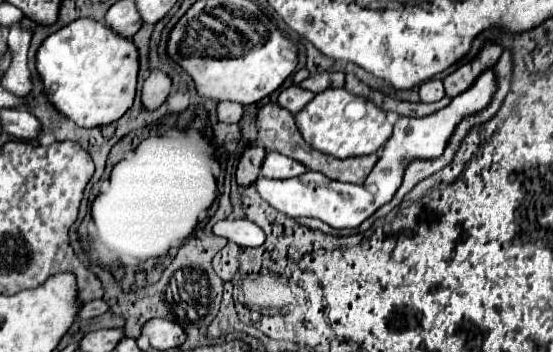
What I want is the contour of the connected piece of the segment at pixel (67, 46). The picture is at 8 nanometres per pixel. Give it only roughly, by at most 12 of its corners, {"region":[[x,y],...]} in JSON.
{"region":[[84,17],[36,53],[56,109],[80,127],[134,103],[138,47]]}

